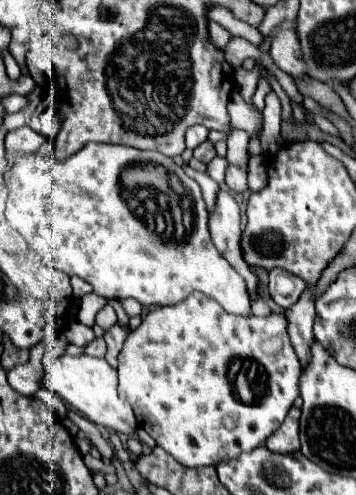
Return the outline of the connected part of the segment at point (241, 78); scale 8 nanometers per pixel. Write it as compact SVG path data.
M254 67L252 71L238 69L238 71L236 71L236 83L240 85L240 95L244 97L244 101L246 101L250 107L254 107L254 105L252 105L252 95L254 95L256 83L258 83L258 69L256 69L256 67Z

